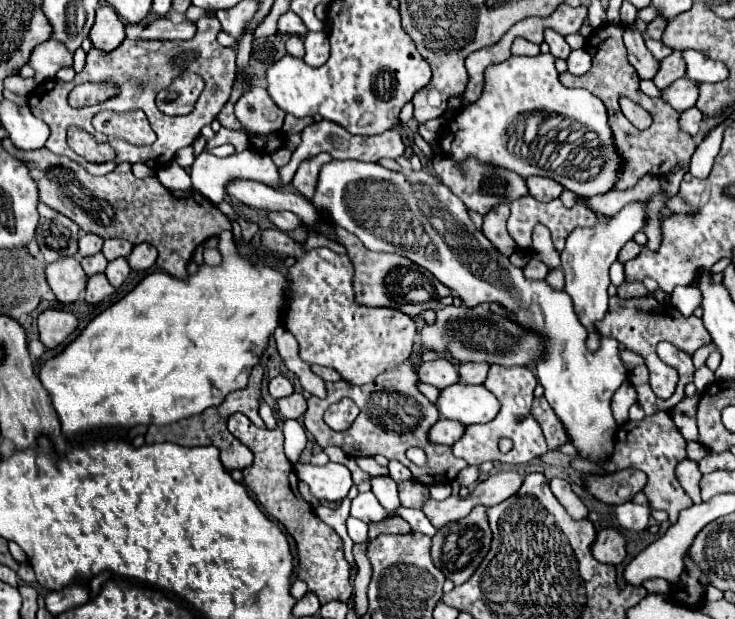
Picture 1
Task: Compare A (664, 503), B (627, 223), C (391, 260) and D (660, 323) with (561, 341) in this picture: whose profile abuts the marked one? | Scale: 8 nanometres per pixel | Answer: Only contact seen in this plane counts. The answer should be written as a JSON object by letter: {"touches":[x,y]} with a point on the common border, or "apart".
{"A":{"touches":[612,449]},"B":{"touches":[582,324]},"C":{"touches":[395,254]},"D":{"touches":[614,338]}}

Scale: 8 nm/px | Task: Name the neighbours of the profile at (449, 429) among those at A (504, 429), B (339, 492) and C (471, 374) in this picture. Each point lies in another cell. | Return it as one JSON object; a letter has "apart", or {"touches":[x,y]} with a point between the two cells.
{"A":{"touches":[460,437]},"B":"apart","C":"apart"}

